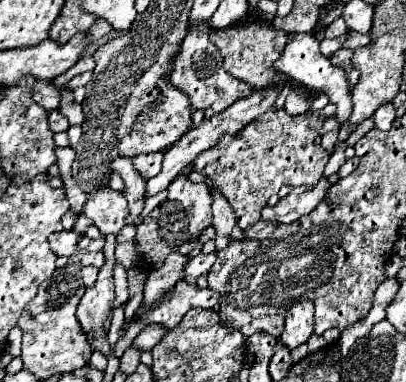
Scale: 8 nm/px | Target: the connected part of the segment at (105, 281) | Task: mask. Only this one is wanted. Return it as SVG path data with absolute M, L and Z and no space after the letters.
M106 238L106 264L100 268L98 280L92 288L86 290L78 304L78 322L82 326L84 334L94 332L94 348L102 352L106 358L112 350L106 332L104 332L104 322L108 320L108 314L114 310L114 278L112 278L112 268L114 268L114 246L116 240Z

